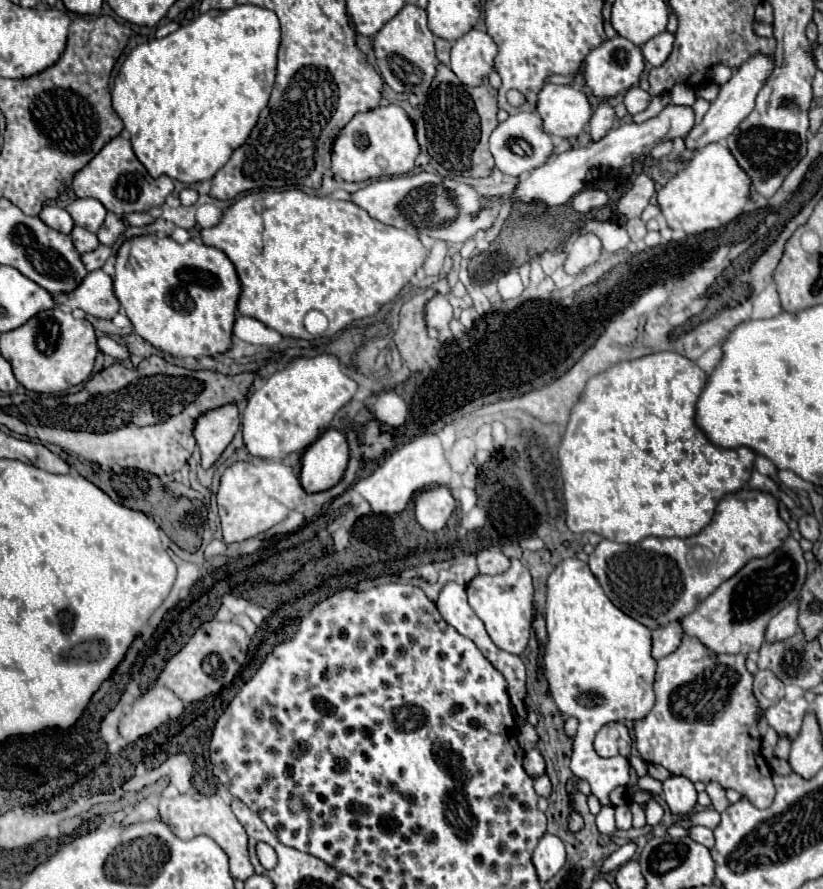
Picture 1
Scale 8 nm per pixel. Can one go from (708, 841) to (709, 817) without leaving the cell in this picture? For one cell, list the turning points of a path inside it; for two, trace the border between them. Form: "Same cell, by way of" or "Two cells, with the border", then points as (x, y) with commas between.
Two cells, with the border (688, 829), (692, 826), (702, 825), (711, 828), (713, 831)

